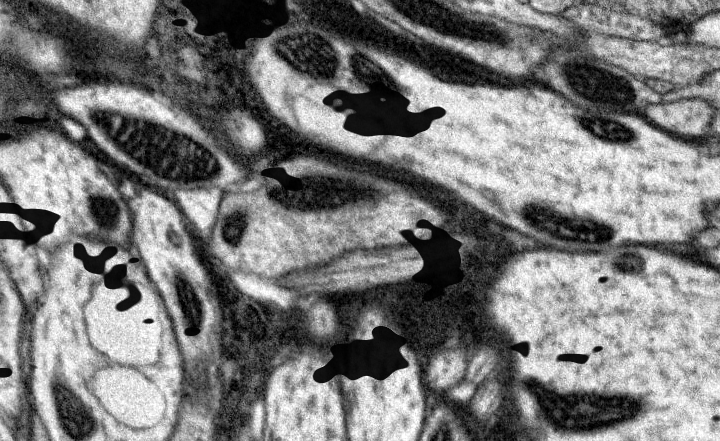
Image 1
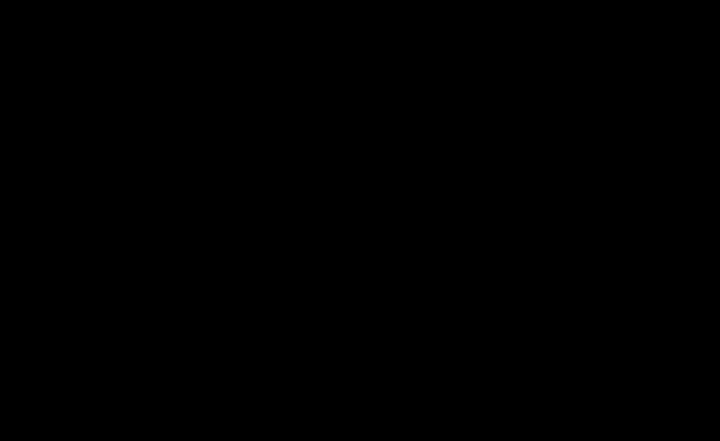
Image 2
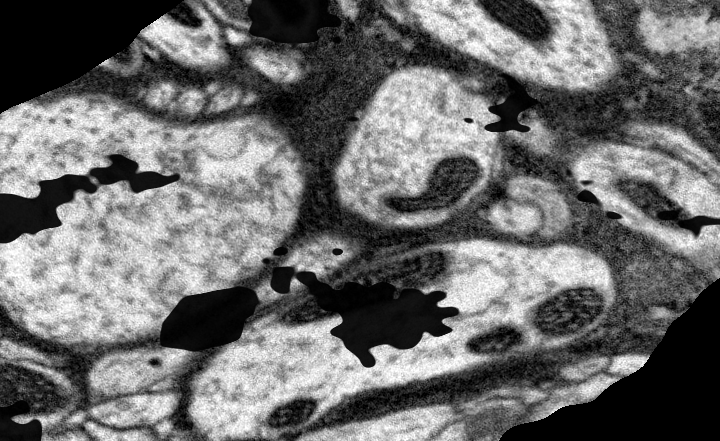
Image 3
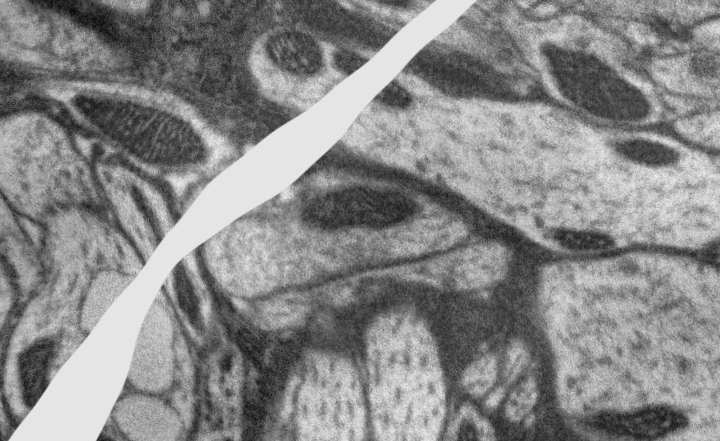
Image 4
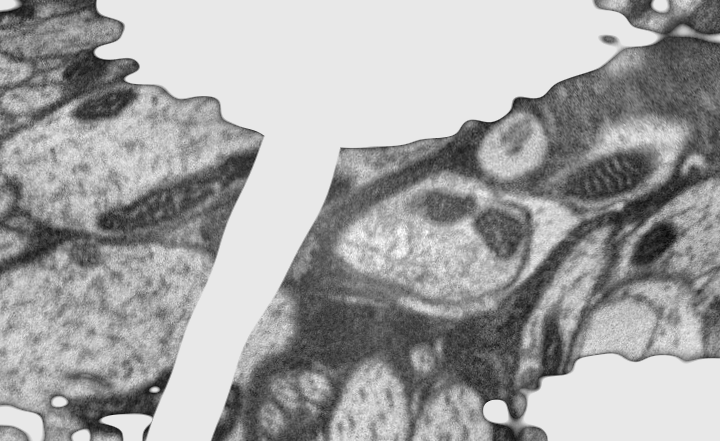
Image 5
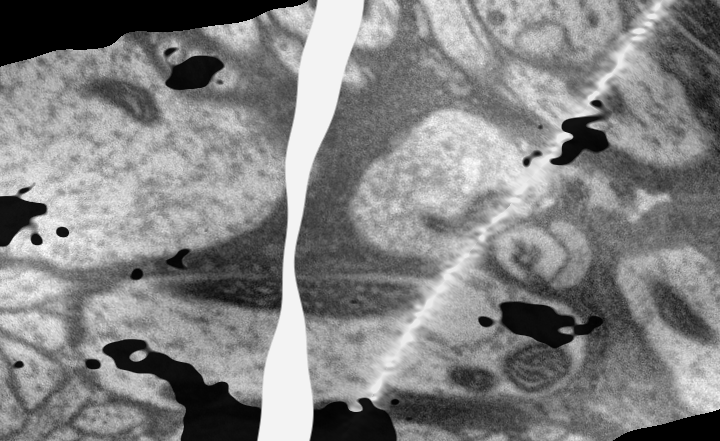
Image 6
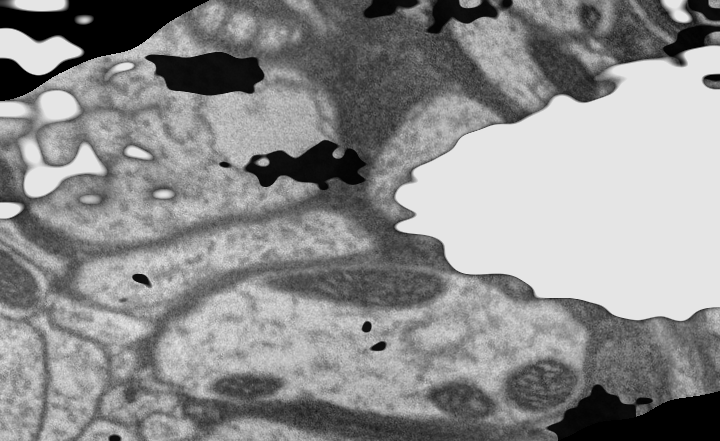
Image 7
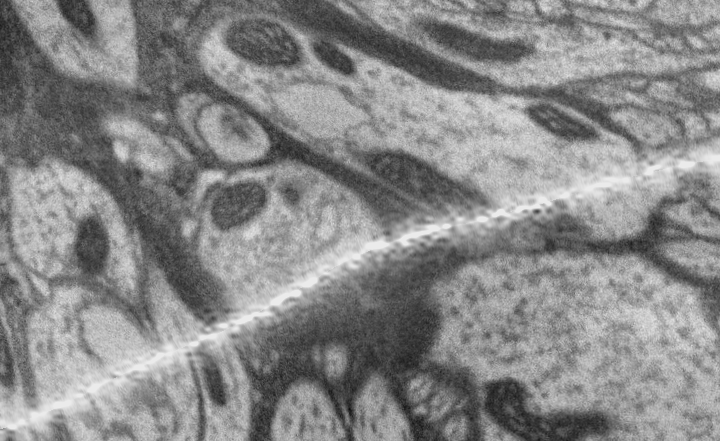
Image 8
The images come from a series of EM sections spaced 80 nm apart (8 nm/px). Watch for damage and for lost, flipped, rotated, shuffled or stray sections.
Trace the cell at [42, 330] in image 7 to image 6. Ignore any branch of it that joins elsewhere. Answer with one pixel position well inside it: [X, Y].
[34, 372]

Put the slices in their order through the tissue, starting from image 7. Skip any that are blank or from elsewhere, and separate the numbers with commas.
7, 3, 6, 8, 5, 1, 4

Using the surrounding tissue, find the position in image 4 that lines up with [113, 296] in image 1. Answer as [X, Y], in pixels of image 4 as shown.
[108, 289]

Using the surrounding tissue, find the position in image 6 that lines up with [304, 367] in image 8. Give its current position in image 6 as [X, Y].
[384, 74]

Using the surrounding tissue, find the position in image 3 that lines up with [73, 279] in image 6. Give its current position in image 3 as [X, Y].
[152, 360]

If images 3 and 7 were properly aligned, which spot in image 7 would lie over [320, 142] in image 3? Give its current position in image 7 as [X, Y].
[352, 138]

